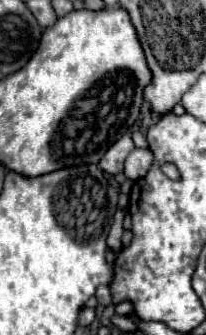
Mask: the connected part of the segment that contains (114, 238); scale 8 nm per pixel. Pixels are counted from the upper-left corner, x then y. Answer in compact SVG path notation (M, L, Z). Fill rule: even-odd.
M118 209L113 218L113 224L107 236L107 245L110 249L121 250L122 249L122 236L124 233L123 220L127 210Z

